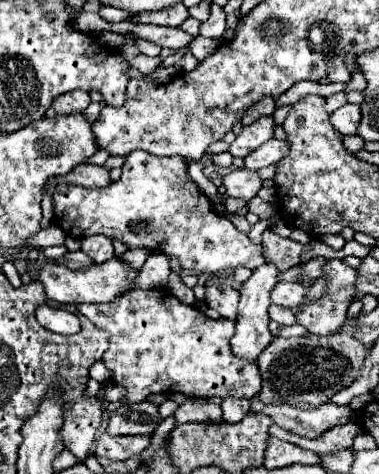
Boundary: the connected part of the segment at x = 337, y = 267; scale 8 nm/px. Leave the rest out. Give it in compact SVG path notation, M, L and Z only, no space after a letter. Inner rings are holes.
M329 260L323 268L323 276L329 280L327 284L327 292L313 304L303 306L301 312L297 312L297 322L303 324L311 334L335 334L337 330L343 328L345 324L345 314L349 308L349 302L353 300L355 294L355 280L357 280L357 270L351 266L345 266L341 260Z

